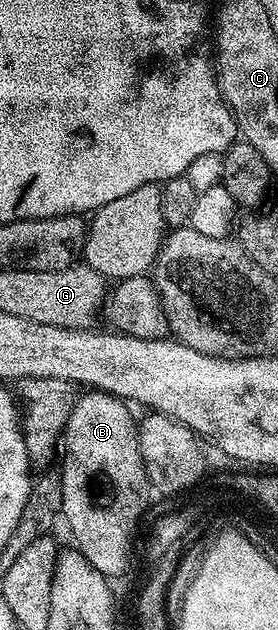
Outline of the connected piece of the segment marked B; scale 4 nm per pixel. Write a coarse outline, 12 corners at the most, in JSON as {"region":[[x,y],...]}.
{"region":[[75,400],[61,516],[115,573],[148,489],[131,406]]}

